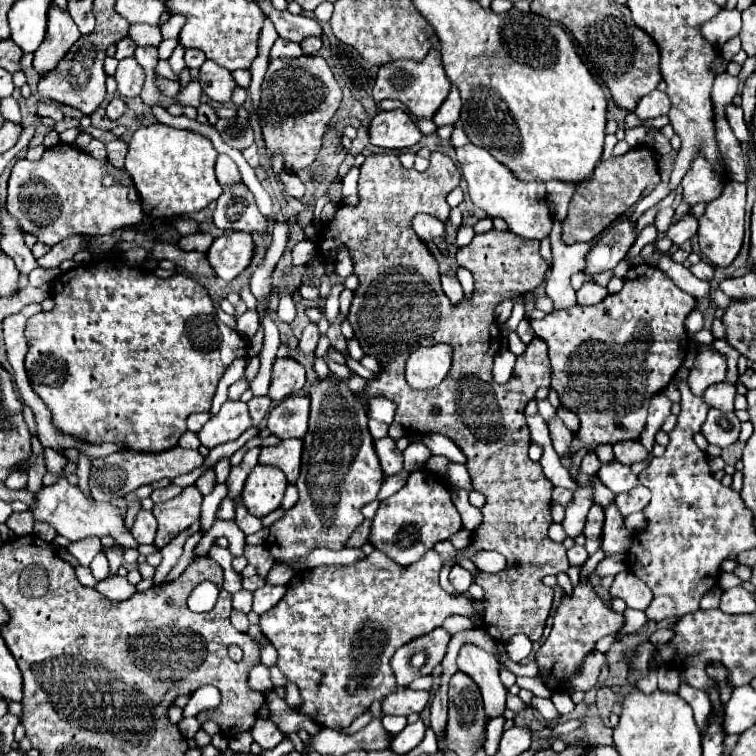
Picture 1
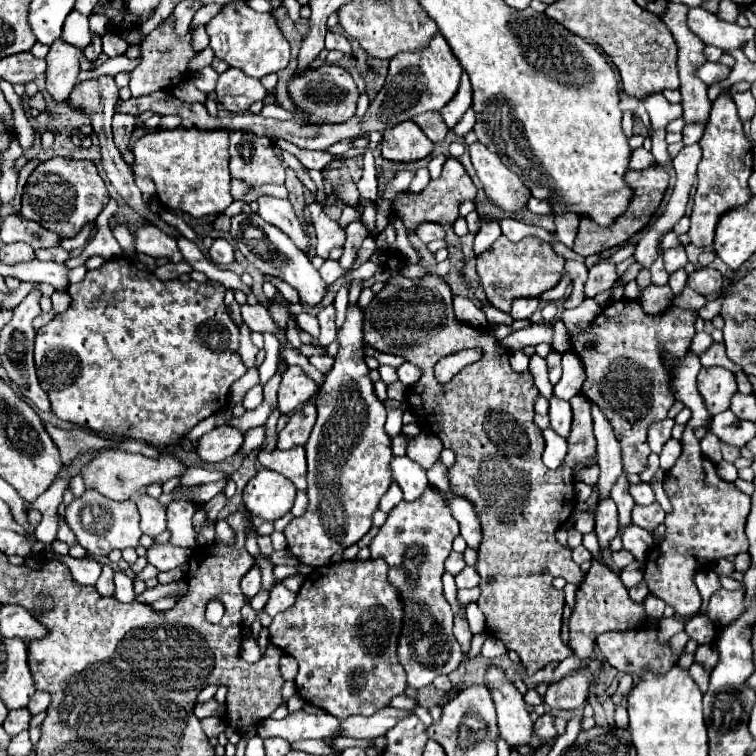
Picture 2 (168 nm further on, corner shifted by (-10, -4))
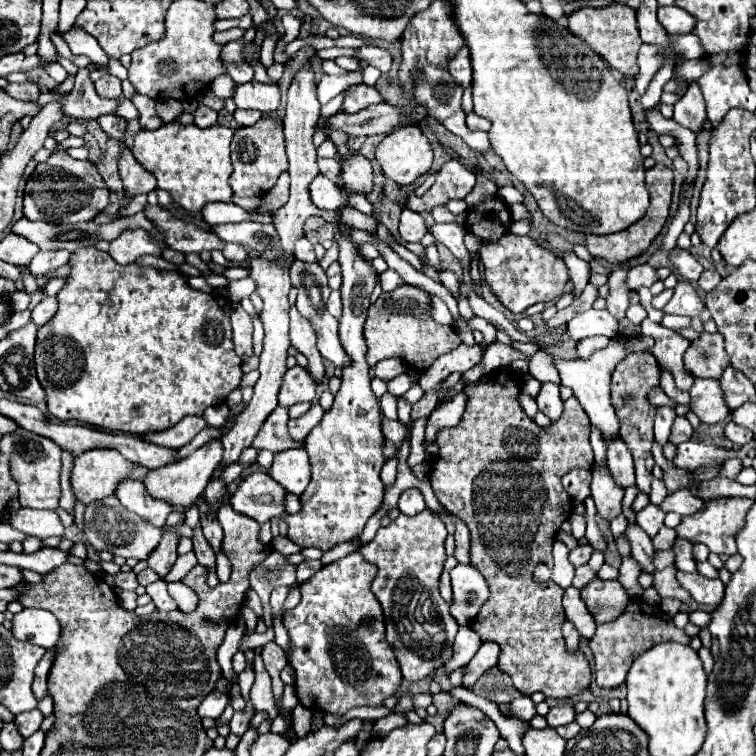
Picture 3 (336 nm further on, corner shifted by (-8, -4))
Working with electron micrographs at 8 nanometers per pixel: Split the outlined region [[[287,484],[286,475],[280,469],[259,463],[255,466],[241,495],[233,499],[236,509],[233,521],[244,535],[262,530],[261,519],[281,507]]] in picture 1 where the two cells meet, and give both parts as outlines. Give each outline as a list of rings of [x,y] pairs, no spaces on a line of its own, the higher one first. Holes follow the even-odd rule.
[[[258,463],[248,475],[241,493],[248,513],[264,519],[280,508],[287,484],[286,475],[280,469]]]
[[[241,495],[236,496],[233,500],[236,509],[236,516],[233,521],[235,521],[238,528],[240,528],[240,531],[243,532],[244,535],[250,535],[262,530],[263,524],[261,518],[256,518],[256,516],[248,513],[248,508],[246,508]]]

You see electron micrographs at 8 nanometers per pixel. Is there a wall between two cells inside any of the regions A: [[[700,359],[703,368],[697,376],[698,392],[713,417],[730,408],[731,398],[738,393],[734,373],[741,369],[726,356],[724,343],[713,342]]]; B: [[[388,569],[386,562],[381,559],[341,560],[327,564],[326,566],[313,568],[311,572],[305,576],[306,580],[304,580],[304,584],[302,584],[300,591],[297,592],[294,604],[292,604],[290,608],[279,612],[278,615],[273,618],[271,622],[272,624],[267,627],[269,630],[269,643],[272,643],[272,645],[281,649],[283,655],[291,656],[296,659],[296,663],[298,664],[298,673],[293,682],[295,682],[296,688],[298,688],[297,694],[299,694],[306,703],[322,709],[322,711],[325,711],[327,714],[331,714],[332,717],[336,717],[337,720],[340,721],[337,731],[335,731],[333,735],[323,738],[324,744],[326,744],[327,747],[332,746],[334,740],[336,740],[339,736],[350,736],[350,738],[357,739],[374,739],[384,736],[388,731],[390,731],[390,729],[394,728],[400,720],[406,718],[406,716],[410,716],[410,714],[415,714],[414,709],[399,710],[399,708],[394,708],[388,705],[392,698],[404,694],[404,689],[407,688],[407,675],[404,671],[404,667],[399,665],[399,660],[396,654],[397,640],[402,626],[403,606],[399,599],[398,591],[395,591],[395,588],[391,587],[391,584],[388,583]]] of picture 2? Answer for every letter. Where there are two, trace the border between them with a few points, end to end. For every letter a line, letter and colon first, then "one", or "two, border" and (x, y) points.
A: two, border (703, 368), (719, 366), (733, 373)
B: two, border (388, 705), (381, 707), (371, 715), (348, 715), (340, 721)

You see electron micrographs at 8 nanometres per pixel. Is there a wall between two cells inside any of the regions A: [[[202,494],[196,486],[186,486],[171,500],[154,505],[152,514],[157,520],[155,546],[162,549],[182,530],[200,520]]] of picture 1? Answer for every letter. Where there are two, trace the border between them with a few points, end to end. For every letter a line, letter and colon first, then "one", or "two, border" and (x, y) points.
A: one

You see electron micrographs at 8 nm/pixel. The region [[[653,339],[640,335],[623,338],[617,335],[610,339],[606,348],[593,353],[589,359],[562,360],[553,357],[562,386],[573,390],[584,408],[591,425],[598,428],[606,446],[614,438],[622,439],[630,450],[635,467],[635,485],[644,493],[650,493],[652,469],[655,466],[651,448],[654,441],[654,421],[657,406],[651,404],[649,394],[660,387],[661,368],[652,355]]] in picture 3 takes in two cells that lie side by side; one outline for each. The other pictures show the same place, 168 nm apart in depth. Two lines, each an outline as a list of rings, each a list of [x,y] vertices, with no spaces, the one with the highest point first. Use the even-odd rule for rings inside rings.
[[[617,335],[610,339],[606,348],[593,353],[589,359],[562,360],[559,357],[553,357],[555,367],[560,374],[562,386],[567,386],[573,390],[573,396],[577,398],[582,408],[584,408],[583,410],[586,412],[591,425],[594,428],[598,428],[606,446],[612,444],[614,438],[619,437],[619,420],[610,401],[610,382],[614,368],[619,365],[620,360],[623,360],[629,352],[651,351],[652,348],[653,339],[651,337],[640,335],[636,336],[636,338],[623,338]]]
[[[651,351],[629,352],[614,368],[610,382],[610,401],[619,420],[619,439],[630,450],[635,467],[635,485],[644,493],[650,493],[652,469],[655,466],[651,448],[654,441],[654,421],[657,406],[651,404],[649,394],[660,387],[661,368]]]

